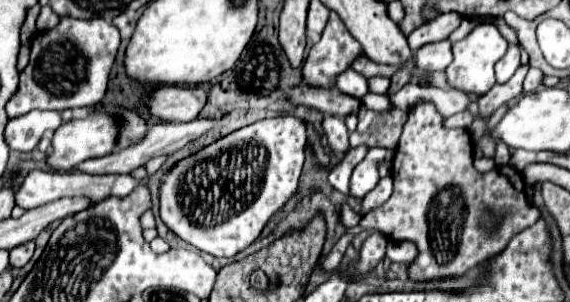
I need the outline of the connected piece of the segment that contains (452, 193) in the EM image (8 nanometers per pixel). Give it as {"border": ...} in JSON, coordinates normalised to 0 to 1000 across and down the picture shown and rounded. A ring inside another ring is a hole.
{"border":[[[735,344],[718,364],[718,397],[693,497],[686,583],[693,603],[689,649],[672,682],[644,702],[628,748],[607,762],[574,841],[574,854],[563,861],[563,894],[584,901],[595,887],[605,828],[630,768],[665,762],[686,795],[718,795],[732,808],[732,854],[714,881],[718,927],[749,934],[774,921],[805,921],[854,854],[882,834],[896,801],[896,781],[911,775],[918,755],[935,748],[946,728],[946,695],[921,656],[921,609],[914,576],[896,550],[875,550],[854,576],[837,570],[830,550],[823,437],[816,424],[781,424],[777,384],[763,364],[760,344]],[[844,669],[847,695],[865,702],[872,682],[896,695],[907,715],[904,755],[886,728],[875,728],[879,748],[868,775],[847,762]],[[760,689],[770,689],[770,709]],[[763,762],[770,762],[770,861],[760,828]]]}

